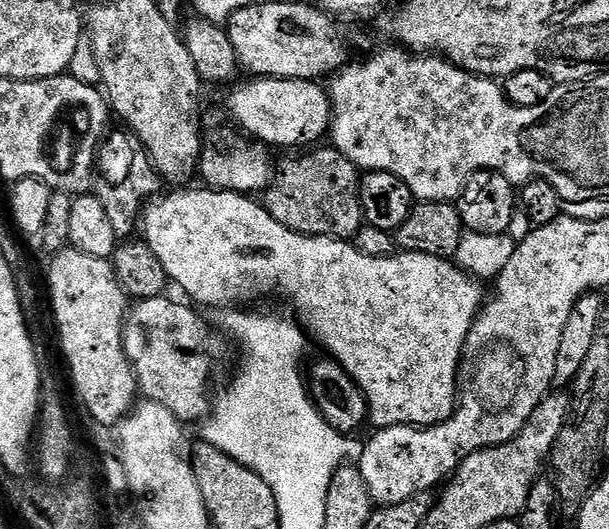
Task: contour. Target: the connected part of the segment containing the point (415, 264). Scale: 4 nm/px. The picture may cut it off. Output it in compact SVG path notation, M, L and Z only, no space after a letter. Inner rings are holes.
M175 189L172 190L175 191L172 195L164 194L147 203L141 215L141 239L153 251L157 261L161 261L168 280L174 286L176 283L188 295L188 297L186 296L188 300L196 299L196 301L191 301L196 304L205 303L209 307L227 309L232 305L246 304L243 302L253 298L254 295L271 295L276 291L277 294L284 295L295 306L296 313L294 312L294 314L297 316L298 322L305 328L306 334L314 342L316 339L327 350L324 352L335 362L340 363L349 373L349 377L353 377L353 381L367 399L367 413L370 422L376 423L374 425L376 428L414 425L416 428L426 429L434 427L436 423L445 422L452 415L457 406L457 380L463 358L463 342L467 340L471 323L485 302L485 294L483 295L482 289L478 287L480 284L471 275L456 266L452 260L429 257L425 253L404 251L378 259L377 257L365 257L365 253L358 251L354 242L346 239L331 239L327 235L317 237L316 235L293 233L293 229L285 229L285 225L281 225L281 221L277 221L267 212L267 208L262 202L256 201L250 195L238 195L235 191L216 191L214 189L187 190L191 189Z

